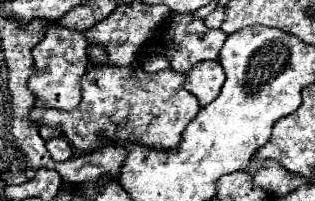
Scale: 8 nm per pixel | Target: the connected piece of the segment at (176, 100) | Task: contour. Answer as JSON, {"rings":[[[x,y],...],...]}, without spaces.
{"rings":[[[133,65],[93,67],[81,79],[83,101],[73,111],[59,111],[35,105],[31,107],[29,117],[33,123],[59,127],[71,147],[79,149],[81,153],[91,153],[99,151],[101,147],[125,143],[171,151],[179,147],[183,129],[199,111],[197,99],[181,87],[183,79],[185,75],[173,69],[147,73],[141,67],[135,69]]]}

